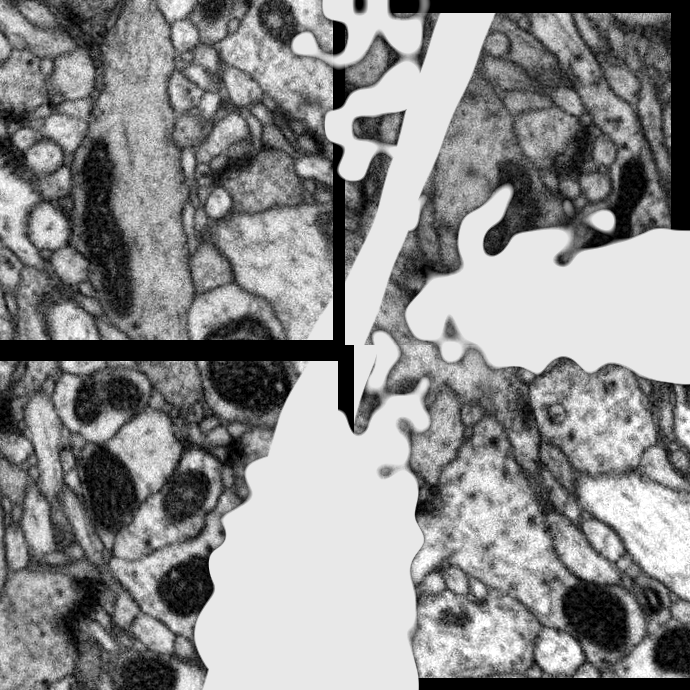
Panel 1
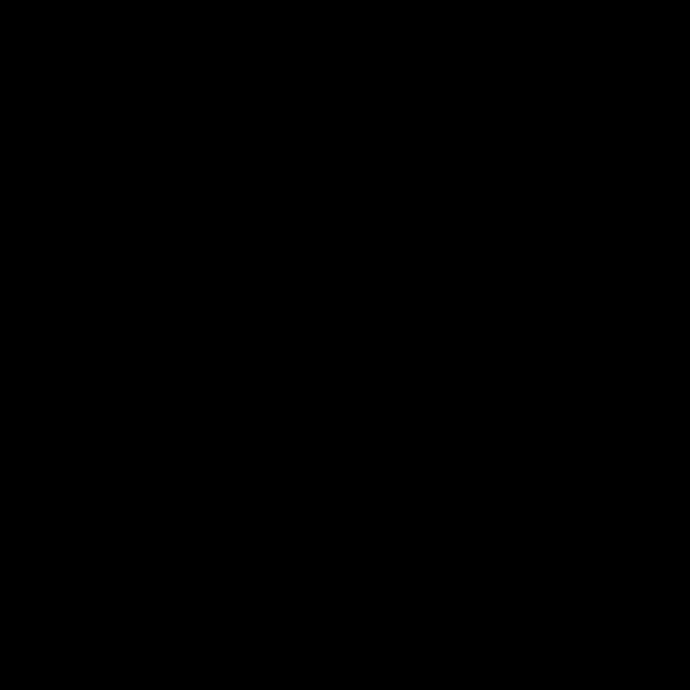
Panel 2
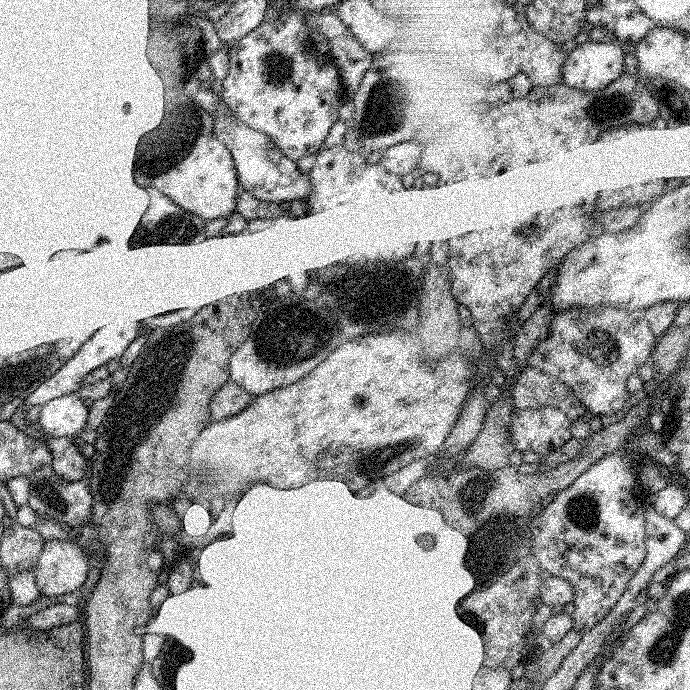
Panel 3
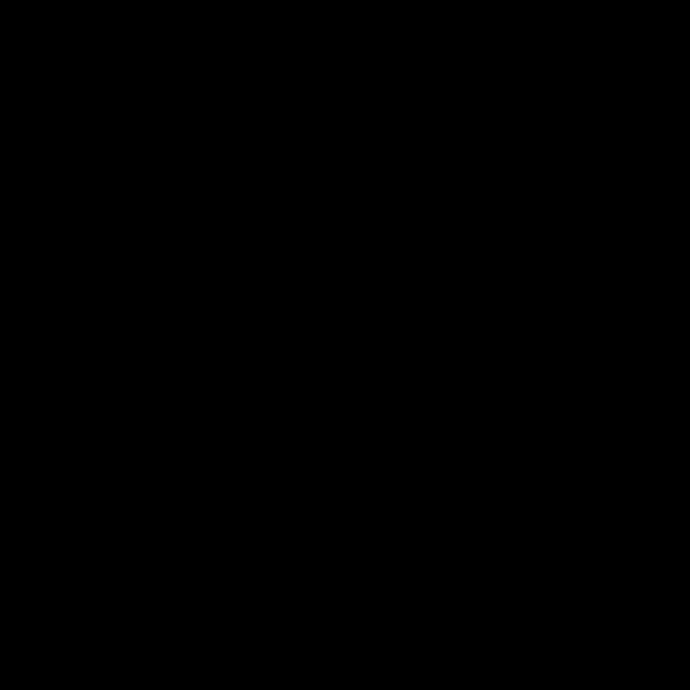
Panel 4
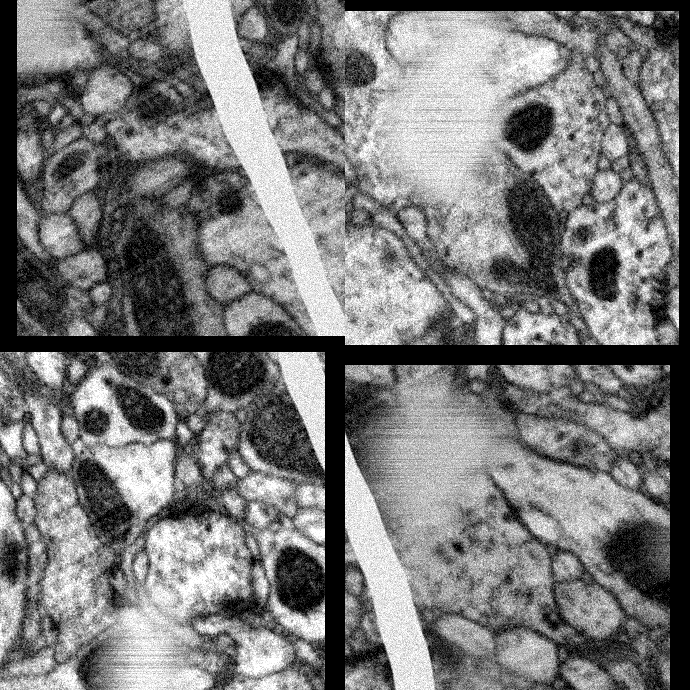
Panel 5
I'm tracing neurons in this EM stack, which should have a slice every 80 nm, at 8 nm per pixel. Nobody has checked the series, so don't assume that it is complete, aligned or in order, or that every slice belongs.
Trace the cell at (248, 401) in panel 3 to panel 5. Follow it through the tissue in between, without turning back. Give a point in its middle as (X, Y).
(226, 284)

